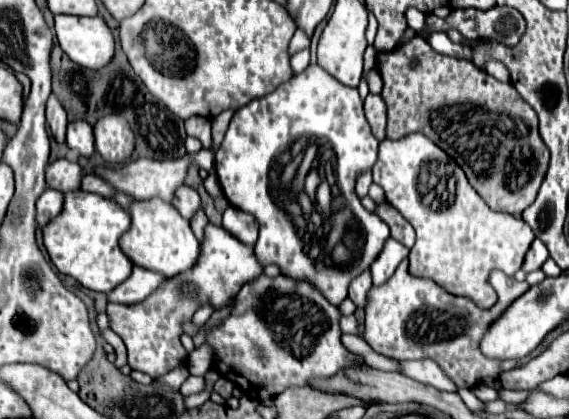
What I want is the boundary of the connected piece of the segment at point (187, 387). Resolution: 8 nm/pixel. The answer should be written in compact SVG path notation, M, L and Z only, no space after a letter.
M190 375L190 377L182 383L180 393L182 393L182 395L192 395L192 393L200 393L202 389L204 389L204 377L194 377L194 375Z

